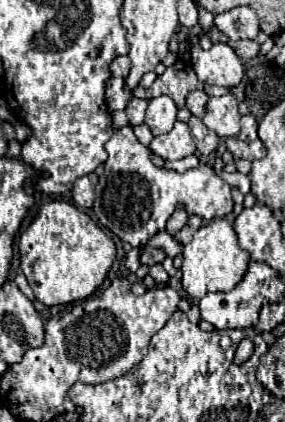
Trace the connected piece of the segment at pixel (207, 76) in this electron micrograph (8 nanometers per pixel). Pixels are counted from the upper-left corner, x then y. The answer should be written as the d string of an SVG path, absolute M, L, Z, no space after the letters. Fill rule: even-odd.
M214 43L208 51L194 49L190 61L198 79L208 85L232 89L240 83L244 73L242 61L226 43Z

